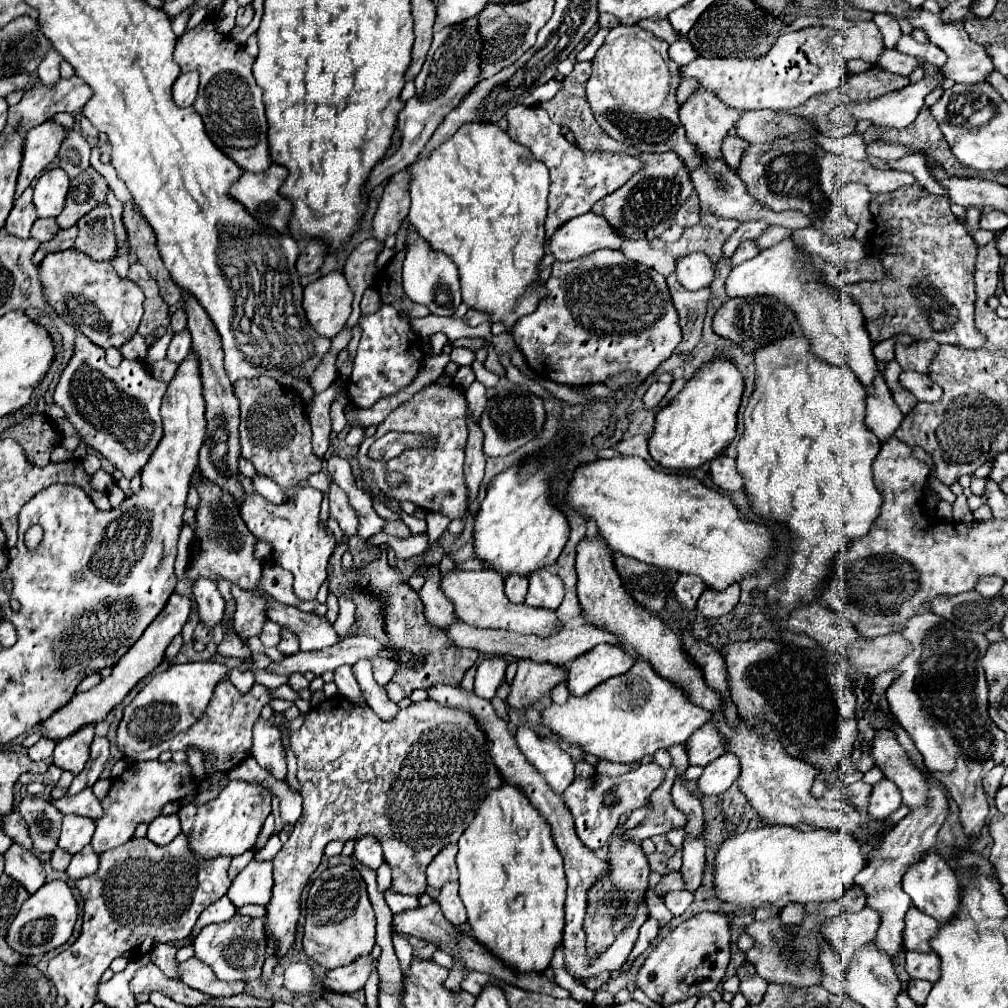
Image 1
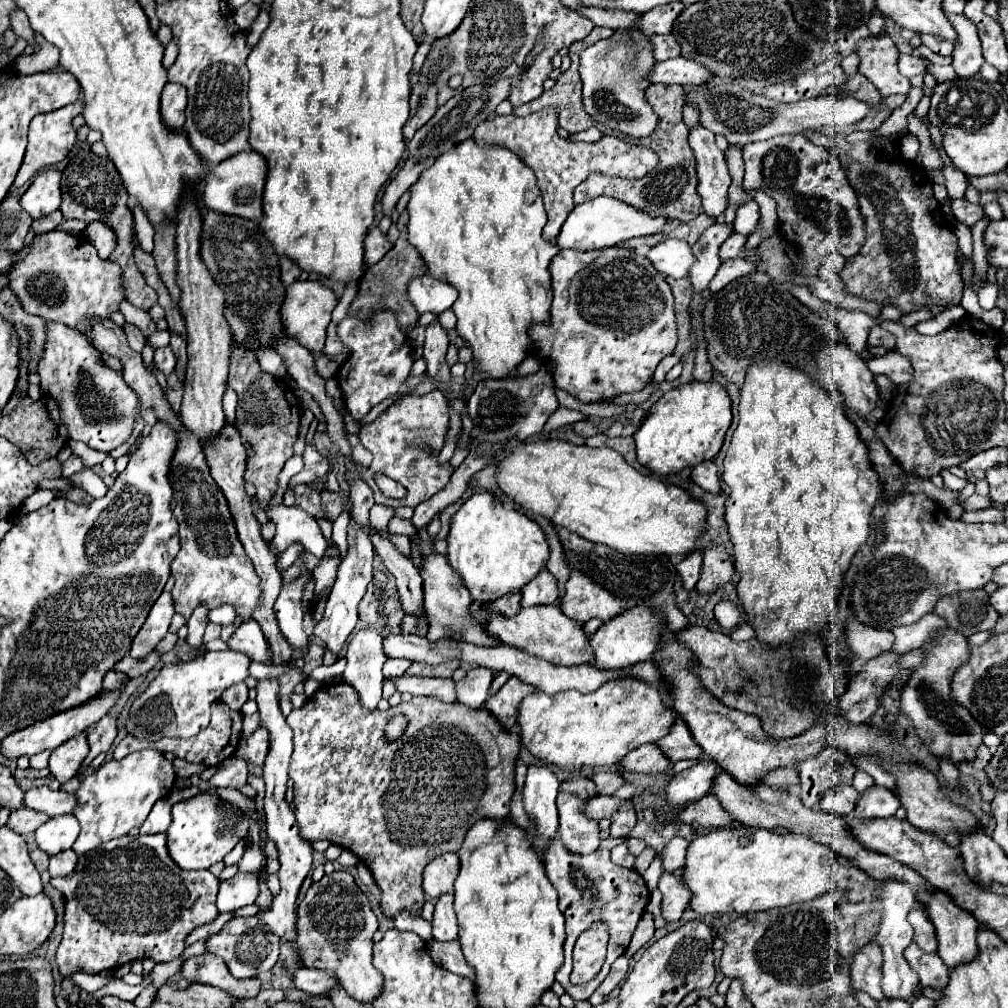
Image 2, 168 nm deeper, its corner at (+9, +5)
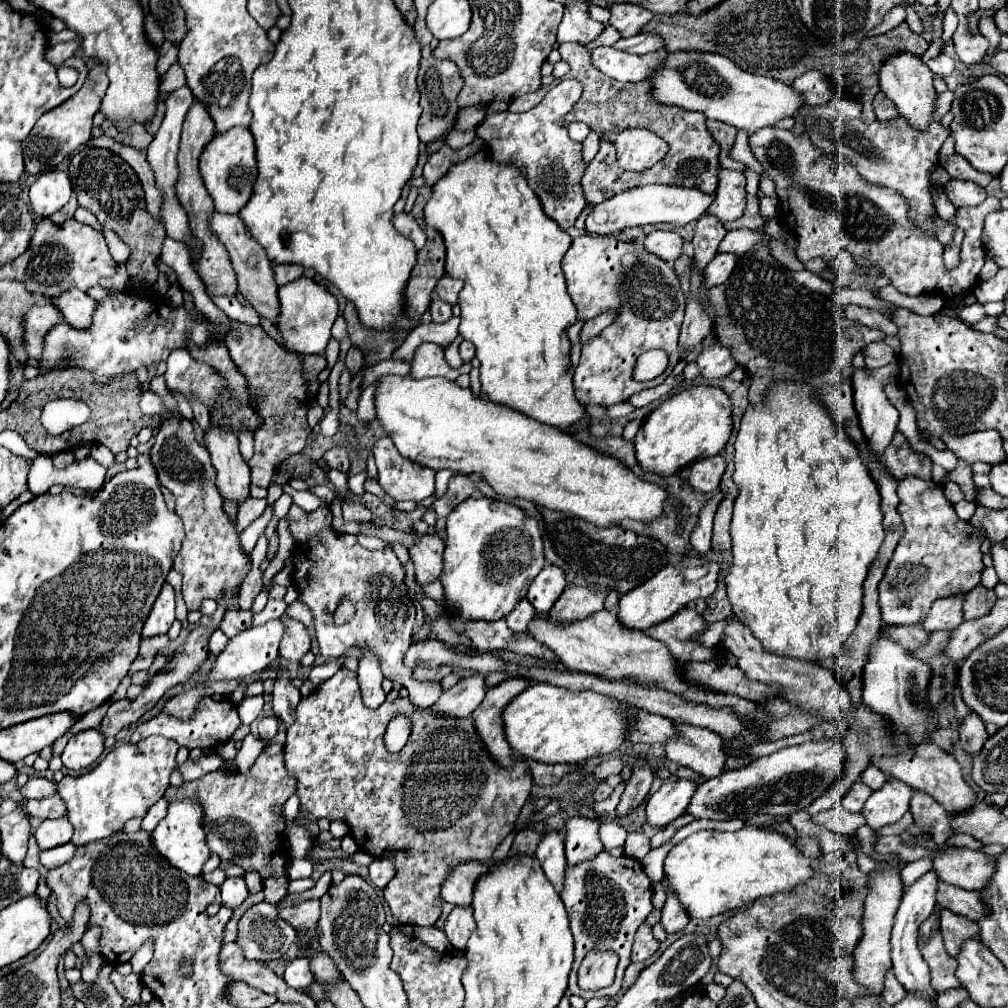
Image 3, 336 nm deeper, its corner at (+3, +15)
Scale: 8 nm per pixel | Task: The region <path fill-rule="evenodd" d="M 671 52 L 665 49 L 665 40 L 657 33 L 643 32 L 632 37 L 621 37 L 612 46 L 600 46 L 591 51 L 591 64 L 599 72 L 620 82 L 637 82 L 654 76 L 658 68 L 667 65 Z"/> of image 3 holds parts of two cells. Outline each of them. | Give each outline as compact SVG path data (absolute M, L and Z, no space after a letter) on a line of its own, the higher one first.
M643 32L632 37L621 37L612 44L616 50L626 51L630 54L643 55L645 53L658 51L665 48L665 40L657 33Z
M600 46L591 51L591 64L607 77L620 82L649 79L658 68L667 65L669 58L671 52L665 48L643 55L630 54L611 46Z

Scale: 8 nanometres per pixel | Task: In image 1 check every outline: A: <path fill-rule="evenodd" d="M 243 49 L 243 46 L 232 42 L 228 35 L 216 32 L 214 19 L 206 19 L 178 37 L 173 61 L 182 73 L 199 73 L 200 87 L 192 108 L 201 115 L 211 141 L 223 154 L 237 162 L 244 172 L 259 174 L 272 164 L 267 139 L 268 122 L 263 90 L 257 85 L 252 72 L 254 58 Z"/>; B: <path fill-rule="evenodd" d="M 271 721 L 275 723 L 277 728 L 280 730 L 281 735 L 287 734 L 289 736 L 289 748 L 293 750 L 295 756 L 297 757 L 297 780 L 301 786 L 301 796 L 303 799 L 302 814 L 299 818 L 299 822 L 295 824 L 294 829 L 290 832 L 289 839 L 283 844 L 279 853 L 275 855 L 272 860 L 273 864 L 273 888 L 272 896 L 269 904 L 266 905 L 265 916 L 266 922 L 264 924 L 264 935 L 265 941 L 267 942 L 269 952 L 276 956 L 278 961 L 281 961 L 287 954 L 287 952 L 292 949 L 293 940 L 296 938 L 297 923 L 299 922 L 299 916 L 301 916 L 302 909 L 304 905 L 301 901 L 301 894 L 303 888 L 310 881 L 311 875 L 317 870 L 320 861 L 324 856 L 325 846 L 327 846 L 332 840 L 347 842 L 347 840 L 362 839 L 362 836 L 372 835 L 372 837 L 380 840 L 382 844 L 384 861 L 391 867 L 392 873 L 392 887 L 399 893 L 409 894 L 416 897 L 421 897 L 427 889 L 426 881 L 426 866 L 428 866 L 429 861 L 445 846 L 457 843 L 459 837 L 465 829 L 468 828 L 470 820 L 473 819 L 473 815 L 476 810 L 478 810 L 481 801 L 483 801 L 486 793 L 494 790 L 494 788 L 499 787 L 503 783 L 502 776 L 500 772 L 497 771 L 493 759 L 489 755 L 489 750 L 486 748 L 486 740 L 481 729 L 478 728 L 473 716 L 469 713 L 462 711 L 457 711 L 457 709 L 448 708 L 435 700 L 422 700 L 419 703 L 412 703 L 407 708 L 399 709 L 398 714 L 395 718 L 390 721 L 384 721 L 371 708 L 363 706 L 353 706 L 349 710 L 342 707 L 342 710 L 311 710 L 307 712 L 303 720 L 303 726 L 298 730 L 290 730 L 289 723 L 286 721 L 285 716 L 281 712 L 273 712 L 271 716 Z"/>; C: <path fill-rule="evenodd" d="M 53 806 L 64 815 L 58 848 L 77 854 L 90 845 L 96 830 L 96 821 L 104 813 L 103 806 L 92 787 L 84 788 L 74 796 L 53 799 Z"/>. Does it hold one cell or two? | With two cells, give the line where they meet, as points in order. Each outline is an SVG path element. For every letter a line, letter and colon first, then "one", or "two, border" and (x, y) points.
A: one
B: one
C: two, border (64, 815), (66, 813), (76, 813), (88, 816), (95, 821)

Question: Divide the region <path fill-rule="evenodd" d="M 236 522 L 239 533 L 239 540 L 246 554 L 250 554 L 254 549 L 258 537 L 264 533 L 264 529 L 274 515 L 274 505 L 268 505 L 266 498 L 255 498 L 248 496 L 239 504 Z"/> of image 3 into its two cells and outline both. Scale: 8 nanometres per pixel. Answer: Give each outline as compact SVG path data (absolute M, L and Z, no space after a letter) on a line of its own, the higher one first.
M248 496L243 504L239 504L238 515L236 515L236 530L238 530L238 533L240 534L246 527L249 527L251 522L260 517L267 506L266 498L255 498L252 496Z
M268 505L266 510L260 515L260 517L257 517L254 522L251 522L249 527L246 527L244 531L241 531L239 534L239 540L242 544L242 548L244 549L244 552L246 554L250 554L254 549L258 537L264 533L264 529L266 529L266 526L268 523L270 523L270 520L272 519L272 516L274 515L274 505Z

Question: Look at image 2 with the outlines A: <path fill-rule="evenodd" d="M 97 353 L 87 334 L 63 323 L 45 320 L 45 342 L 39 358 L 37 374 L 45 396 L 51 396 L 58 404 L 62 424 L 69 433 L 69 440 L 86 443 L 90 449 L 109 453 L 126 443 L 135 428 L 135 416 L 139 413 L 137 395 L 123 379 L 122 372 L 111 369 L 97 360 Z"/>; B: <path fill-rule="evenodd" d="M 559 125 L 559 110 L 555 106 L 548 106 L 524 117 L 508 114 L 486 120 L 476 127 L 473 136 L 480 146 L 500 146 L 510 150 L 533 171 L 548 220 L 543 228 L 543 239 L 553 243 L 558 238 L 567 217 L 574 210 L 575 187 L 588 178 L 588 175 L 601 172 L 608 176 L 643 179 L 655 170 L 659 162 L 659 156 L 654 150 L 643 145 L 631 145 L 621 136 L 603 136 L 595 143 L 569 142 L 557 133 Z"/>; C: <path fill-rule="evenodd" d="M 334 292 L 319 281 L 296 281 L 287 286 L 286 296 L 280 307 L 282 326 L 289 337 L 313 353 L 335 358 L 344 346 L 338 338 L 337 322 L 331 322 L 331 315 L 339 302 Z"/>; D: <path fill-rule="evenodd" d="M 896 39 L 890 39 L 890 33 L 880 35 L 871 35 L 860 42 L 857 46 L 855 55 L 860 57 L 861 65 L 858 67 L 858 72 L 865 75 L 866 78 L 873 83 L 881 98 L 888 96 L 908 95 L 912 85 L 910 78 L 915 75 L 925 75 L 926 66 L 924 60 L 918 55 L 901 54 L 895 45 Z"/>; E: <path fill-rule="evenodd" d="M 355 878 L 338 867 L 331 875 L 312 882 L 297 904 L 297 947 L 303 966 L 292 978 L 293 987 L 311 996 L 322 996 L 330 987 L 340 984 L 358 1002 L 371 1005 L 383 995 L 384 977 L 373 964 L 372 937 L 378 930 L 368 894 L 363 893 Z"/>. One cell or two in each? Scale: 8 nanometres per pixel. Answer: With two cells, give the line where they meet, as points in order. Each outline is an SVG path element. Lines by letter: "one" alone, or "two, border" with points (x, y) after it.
A: one
B: one
C: two, border (331, 322), (326, 328), (325, 354)
D: two, border (901, 54), (898, 57), (897, 67), (909, 78)
E: two, border (303, 966), (325, 970), (336, 979), (337, 983)

